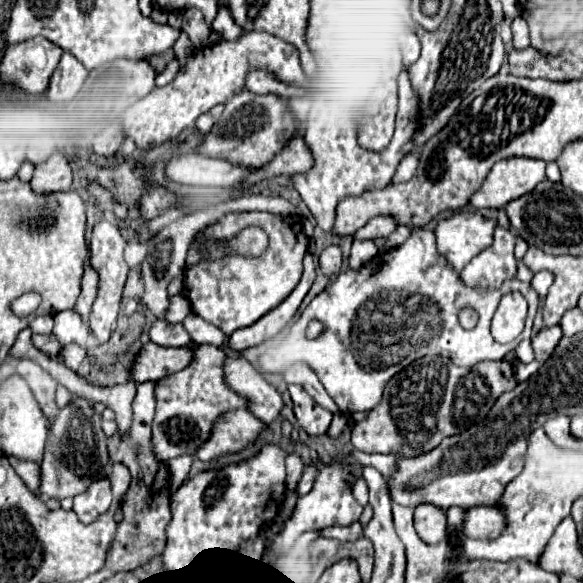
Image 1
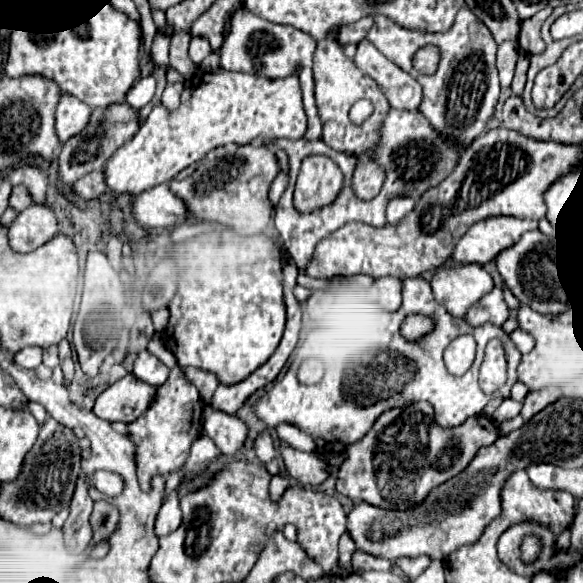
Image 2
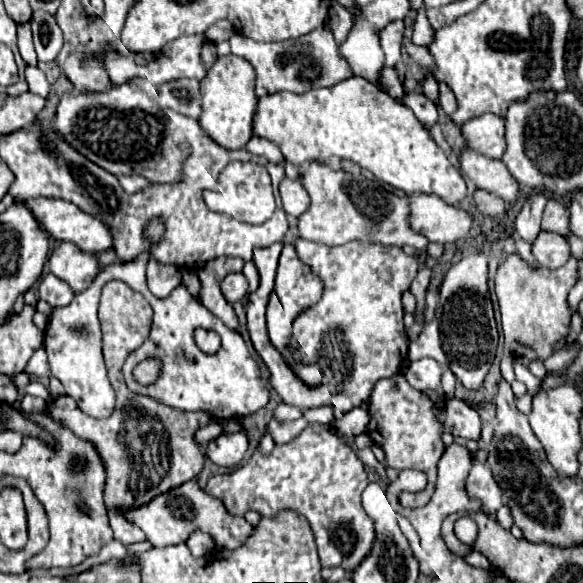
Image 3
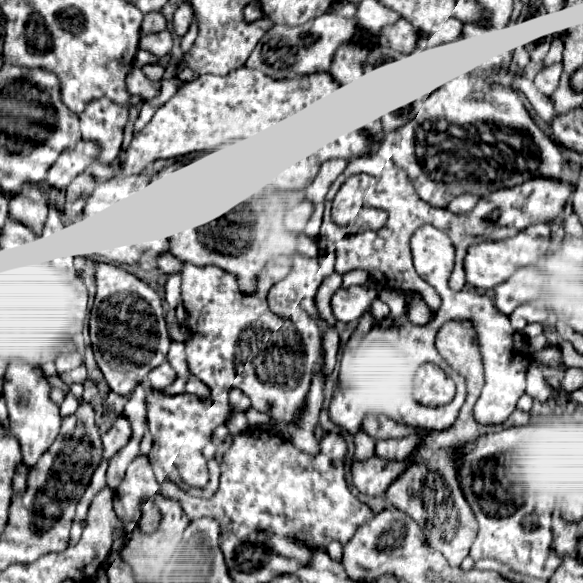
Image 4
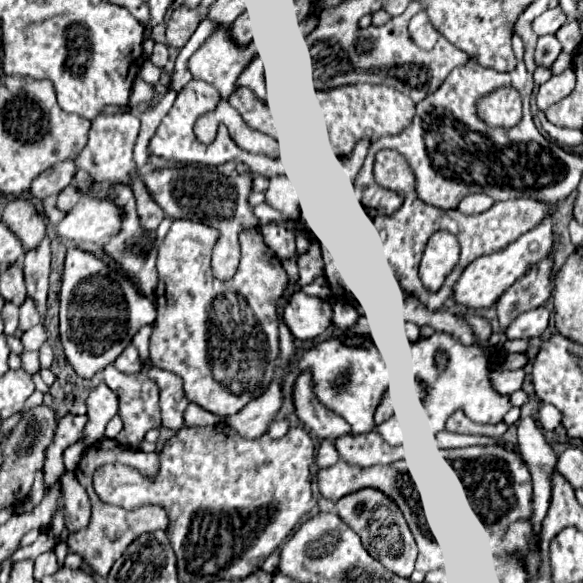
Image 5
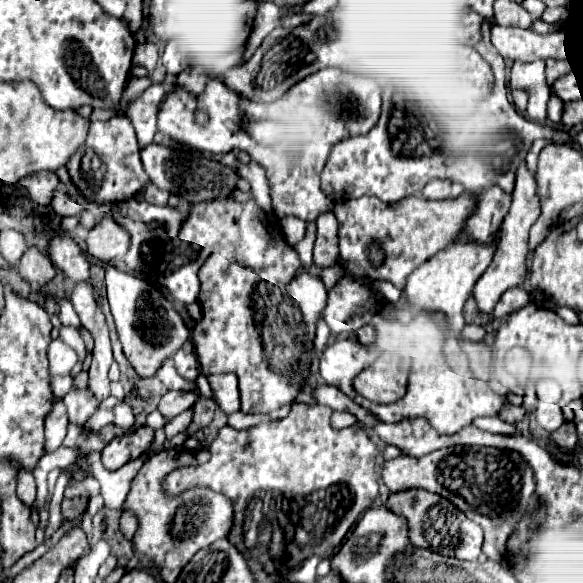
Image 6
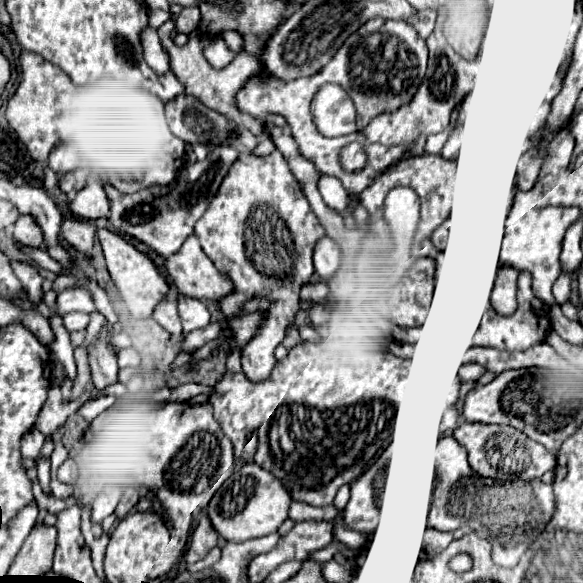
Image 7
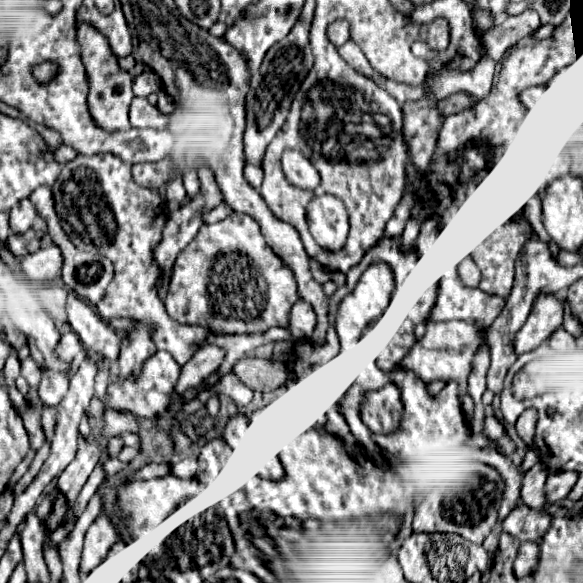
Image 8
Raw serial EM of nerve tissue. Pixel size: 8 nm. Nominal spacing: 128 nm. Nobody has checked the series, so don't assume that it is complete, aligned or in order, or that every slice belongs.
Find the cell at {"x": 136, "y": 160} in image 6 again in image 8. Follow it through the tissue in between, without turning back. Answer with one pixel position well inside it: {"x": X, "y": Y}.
{"x": 103, "y": 211}

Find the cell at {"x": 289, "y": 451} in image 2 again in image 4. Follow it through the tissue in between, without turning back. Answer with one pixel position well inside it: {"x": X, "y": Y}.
{"x": 374, "y": 477}

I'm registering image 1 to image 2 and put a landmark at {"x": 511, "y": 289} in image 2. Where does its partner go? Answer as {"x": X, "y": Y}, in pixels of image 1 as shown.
{"x": 521, "y": 240}

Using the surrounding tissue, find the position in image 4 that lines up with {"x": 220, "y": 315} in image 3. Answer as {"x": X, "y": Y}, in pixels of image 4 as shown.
{"x": 362, "y": 330}

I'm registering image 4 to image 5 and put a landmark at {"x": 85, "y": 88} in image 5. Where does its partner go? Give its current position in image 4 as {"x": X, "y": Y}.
{"x": 81, "y": 80}

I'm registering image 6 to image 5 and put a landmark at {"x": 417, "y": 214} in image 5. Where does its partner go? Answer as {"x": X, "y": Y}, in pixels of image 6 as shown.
{"x": 377, "y": 203}

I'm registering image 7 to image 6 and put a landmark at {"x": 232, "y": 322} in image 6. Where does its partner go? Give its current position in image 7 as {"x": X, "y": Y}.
{"x": 231, "y": 270}

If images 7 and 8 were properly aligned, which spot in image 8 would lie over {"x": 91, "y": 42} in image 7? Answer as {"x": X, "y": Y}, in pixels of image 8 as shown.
{"x": 57, "y": 100}

